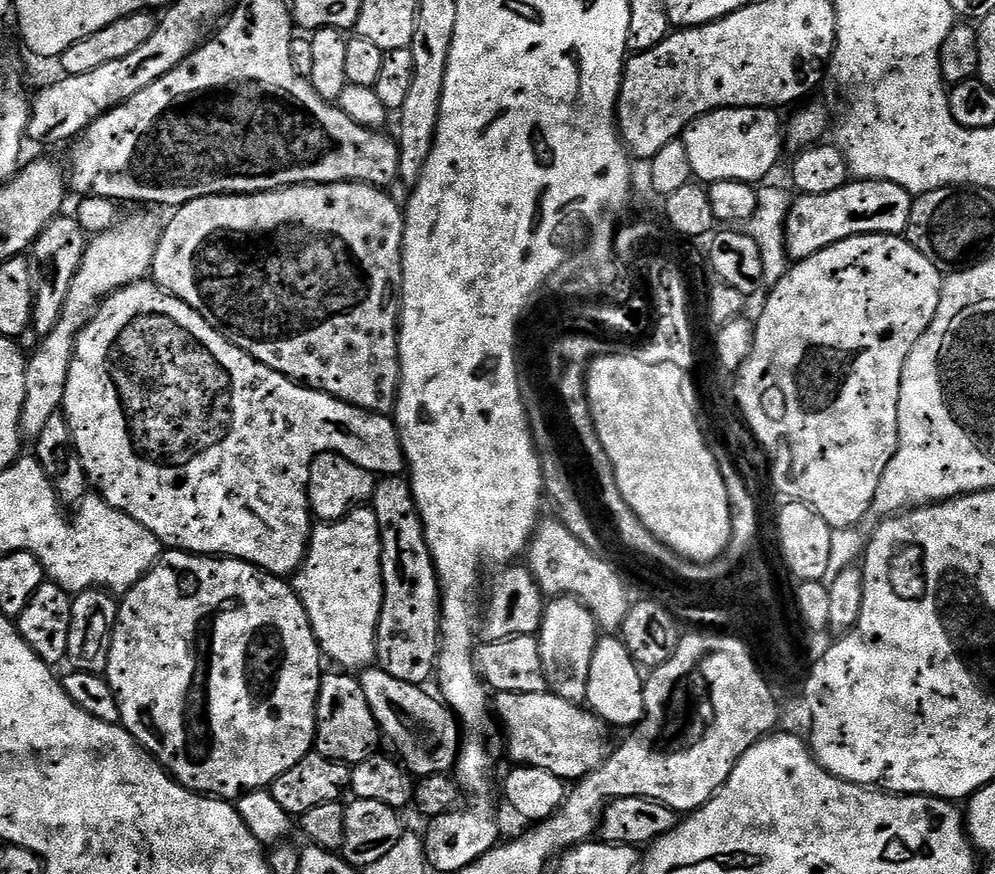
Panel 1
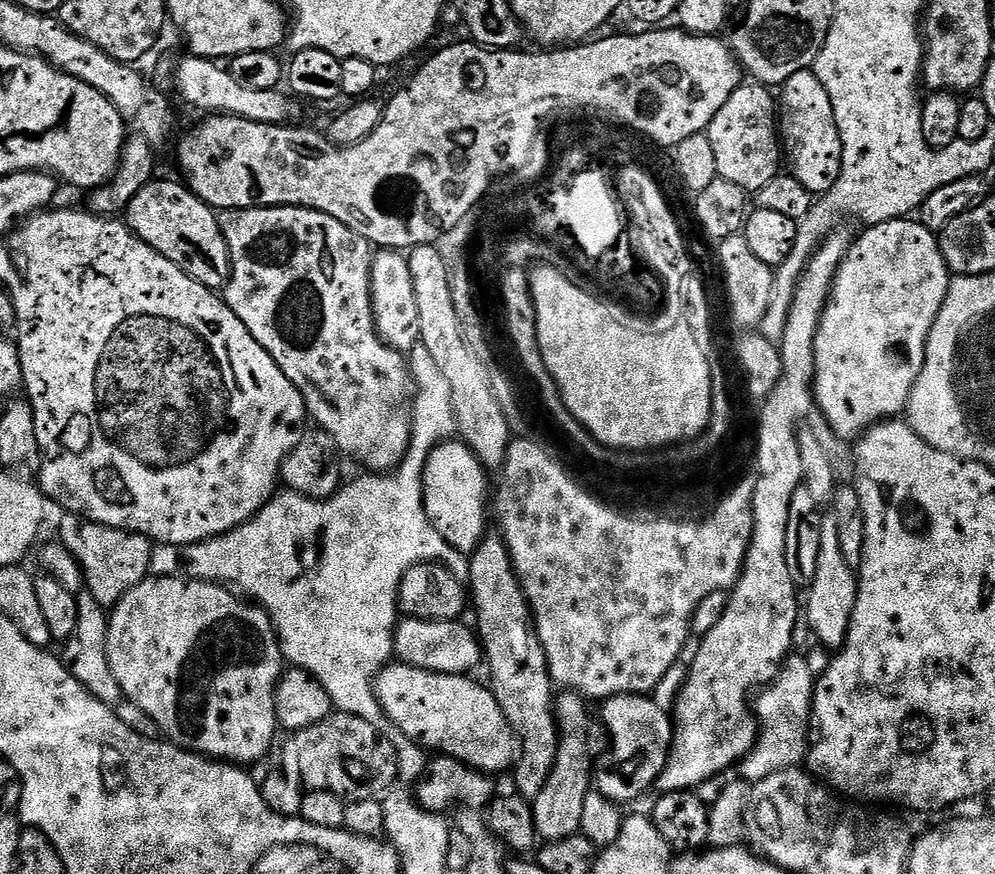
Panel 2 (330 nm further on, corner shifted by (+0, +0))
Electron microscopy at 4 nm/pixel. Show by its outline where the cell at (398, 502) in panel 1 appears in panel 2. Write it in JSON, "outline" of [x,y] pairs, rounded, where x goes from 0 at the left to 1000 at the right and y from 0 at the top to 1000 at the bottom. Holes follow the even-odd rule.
{"outline":[[[230,238],[220,244],[221,262],[227,272],[227,281],[231,286],[233,317],[229,326],[223,331],[223,342],[235,355],[235,359],[251,378],[253,386],[275,410],[275,414],[295,437],[295,442],[304,451],[311,477],[331,494],[336,506],[347,523],[355,522],[362,531],[367,531],[374,542],[389,542],[402,534],[408,519],[410,508],[414,505],[414,454],[416,441],[414,427],[410,424],[410,413],[398,399],[382,389],[378,381],[378,370],[374,358],[374,338],[372,336],[372,309],[374,308],[375,280],[364,273],[356,263],[352,263],[340,249],[332,249],[332,245],[317,243],[315,238]]]}

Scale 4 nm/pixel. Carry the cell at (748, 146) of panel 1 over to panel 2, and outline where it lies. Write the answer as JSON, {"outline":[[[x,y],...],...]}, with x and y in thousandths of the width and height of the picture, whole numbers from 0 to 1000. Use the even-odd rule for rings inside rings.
{"outline":[[[748,94],[734,108],[730,121],[718,130],[714,140],[711,154],[714,167],[718,172],[718,181],[722,184],[722,203],[730,208],[738,208],[738,213],[746,213],[748,219],[758,222],[774,208],[774,204],[785,200],[786,197],[786,166],[782,150],[782,114],[776,110],[771,100],[763,94]]]}

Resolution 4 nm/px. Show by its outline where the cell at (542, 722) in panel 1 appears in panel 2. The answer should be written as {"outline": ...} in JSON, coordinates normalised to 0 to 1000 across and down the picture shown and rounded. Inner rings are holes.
{"outline":[[[391,759],[382,768],[376,779],[376,791],[380,803],[390,820],[393,832],[403,842],[417,847],[427,857],[435,856],[435,862],[455,865],[466,874],[472,875],[487,886],[499,886],[516,878],[523,863],[523,846],[509,826],[509,817],[505,817],[505,808],[501,808],[497,796],[489,786],[477,783],[469,772],[449,773],[443,769],[429,769],[411,760]]]}

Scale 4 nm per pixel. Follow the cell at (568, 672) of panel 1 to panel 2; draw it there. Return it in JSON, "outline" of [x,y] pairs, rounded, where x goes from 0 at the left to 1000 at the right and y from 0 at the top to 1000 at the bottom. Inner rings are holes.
{"outline":[[[567,789],[558,797],[559,832],[563,835],[563,857],[549,899],[535,915],[539,954],[544,962],[564,961],[580,955],[586,945],[589,913],[597,897],[597,875],[603,859],[609,856],[609,834],[595,820],[592,802],[582,792]]]}

